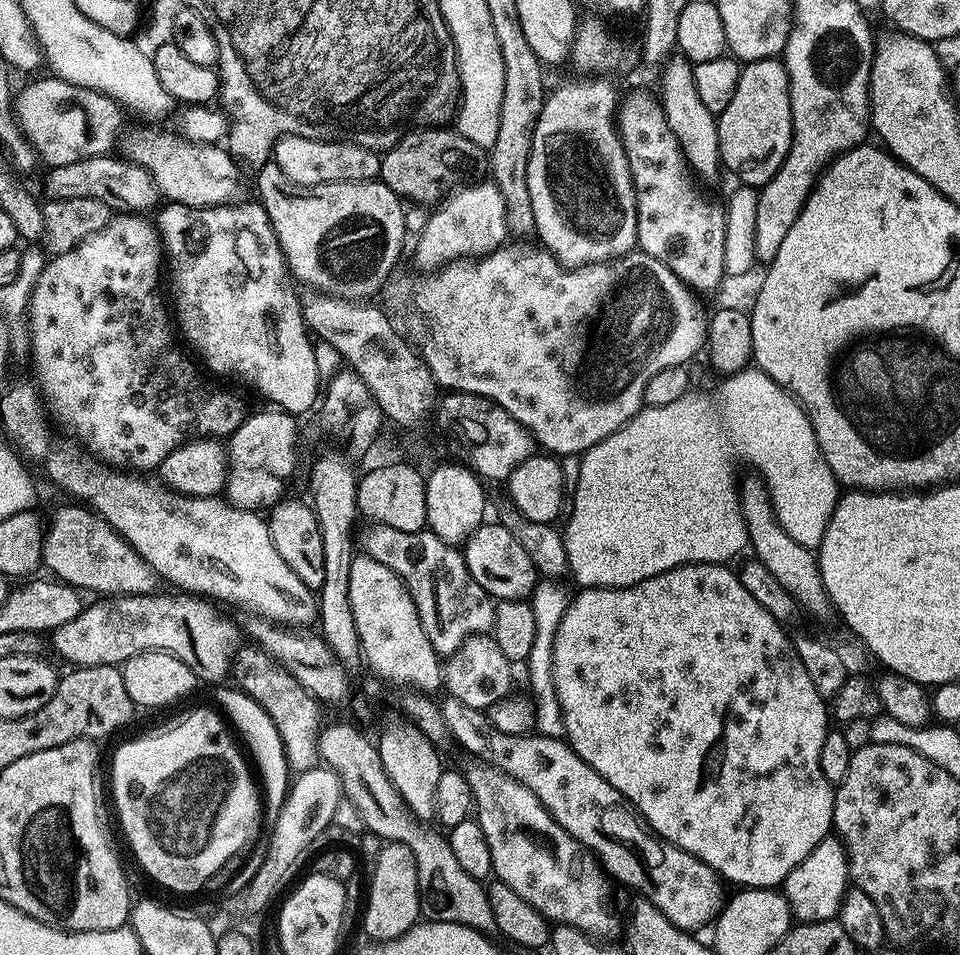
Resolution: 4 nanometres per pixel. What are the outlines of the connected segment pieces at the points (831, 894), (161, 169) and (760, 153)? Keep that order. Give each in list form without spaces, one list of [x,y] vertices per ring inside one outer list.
[[[829,834],[824,837],[814,850],[784,879],[782,891],[792,908],[793,917],[797,921],[813,924],[823,920],[835,920],[840,915],[840,907],[845,893],[850,887],[850,871],[848,849],[843,840]]]
[[[158,136],[138,141],[130,156],[152,175],[165,201],[187,208],[217,208],[219,204],[235,205],[245,199],[241,165],[221,148],[194,144],[182,138],[173,141],[168,136]]]
[[[779,59],[754,60],[740,70],[738,90],[730,106],[718,114],[716,121],[720,158],[744,186],[763,186],[774,178],[782,166],[792,141],[792,111],[788,72]]]

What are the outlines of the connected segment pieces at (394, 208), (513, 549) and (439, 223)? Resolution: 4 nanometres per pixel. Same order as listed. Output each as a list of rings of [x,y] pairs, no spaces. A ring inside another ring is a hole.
[[[274,162],[259,165],[257,172],[260,173],[256,176],[256,188],[260,191],[262,211],[272,223],[274,234],[288,260],[289,273],[299,283],[301,280],[304,284],[313,284],[316,287],[313,289],[329,296],[360,302],[365,298],[372,298],[388,275],[390,278],[397,271],[396,263],[400,260],[400,251],[404,248],[404,236],[406,237],[405,205],[401,197],[396,196],[394,190],[390,190],[390,186],[386,186],[383,180],[377,178],[366,182],[334,182],[298,191],[298,185],[287,180]]]
[[[485,522],[475,528],[462,545],[464,561],[478,586],[496,600],[522,600],[532,594],[538,583],[538,573],[530,554],[522,550],[522,542],[507,527]]]
[[[491,182],[466,184],[444,197],[435,209],[437,212],[429,215],[426,230],[415,237],[416,256],[425,264],[425,269],[435,270],[453,260],[486,256],[495,248],[503,248],[509,239],[506,202],[498,186]]]

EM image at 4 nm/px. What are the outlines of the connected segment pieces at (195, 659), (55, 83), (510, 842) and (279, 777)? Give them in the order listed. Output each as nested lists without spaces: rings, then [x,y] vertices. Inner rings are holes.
[[[153,594],[151,596],[117,596],[111,600],[108,598],[96,598],[96,600],[89,603],[83,610],[82,614],[78,614],[78,618],[74,618],[74,622],[66,622],[66,626],[58,626],[55,632],[51,633],[50,640],[52,640],[52,648],[64,660],[69,660],[69,665],[78,668],[89,668],[90,666],[106,666],[107,664],[115,664],[117,666],[123,665],[124,661],[137,656],[146,651],[153,652],[169,652],[174,658],[178,658],[182,663],[191,670],[197,678],[201,681],[212,680],[211,682],[220,682],[227,677],[230,672],[230,659],[234,651],[234,643],[232,644],[232,630],[231,628],[218,616],[212,608],[207,608],[205,601],[200,598],[191,598],[187,595],[180,594],[177,600],[170,596],[160,596],[161,594]]]
[[[55,74],[48,76],[46,80],[28,85],[21,92],[19,89],[14,96],[14,115],[32,150],[39,156],[39,159],[41,156],[48,163],[49,169],[70,166],[72,162],[85,160],[91,156],[109,155],[115,149],[112,147],[115,146],[116,135],[120,132],[121,105],[101,92],[74,86]]]
[[[476,758],[469,760],[472,761],[463,765],[462,771],[472,787],[474,819],[482,826],[482,834],[486,834],[486,843],[490,845],[495,879],[510,886],[518,898],[526,898],[553,925],[570,924],[598,938],[610,935],[616,920],[608,913],[604,901],[605,877],[601,869],[596,867],[587,872],[580,865],[581,845],[558,826],[526,785],[493,764]]]
[[[218,684],[213,688],[213,703],[221,708],[225,717],[231,722],[233,729],[241,736],[243,743],[250,746],[248,749],[249,757],[253,765],[257,768],[258,778],[262,787],[264,797],[265,819],[269,823],[275,823],[281,808],[290,790],[292,780],[292,771],[288,764],[285,754],[285,747],[282,746],[282,738],[278,735],[278,728],[271,721],[270,716],[266,714],[266,710],[260,703],[254,702],[249,695],[233,685]]]

